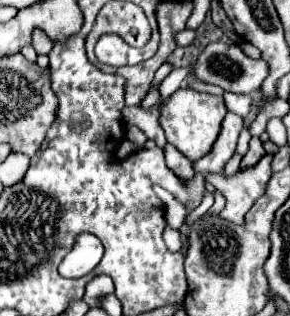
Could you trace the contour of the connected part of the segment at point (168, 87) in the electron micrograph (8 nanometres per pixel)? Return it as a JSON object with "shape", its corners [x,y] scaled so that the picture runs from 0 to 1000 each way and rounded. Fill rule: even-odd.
{"shape":[[[655,212],[593,218],[593,225],[586,225],[586,237],[552,263],[552,307],[559,307],[559,313],[572,313],[572,307],[586,307],[607,282],[617,282],[624,275],[628,250],[641,247],[655,231],[655,222]]]}

